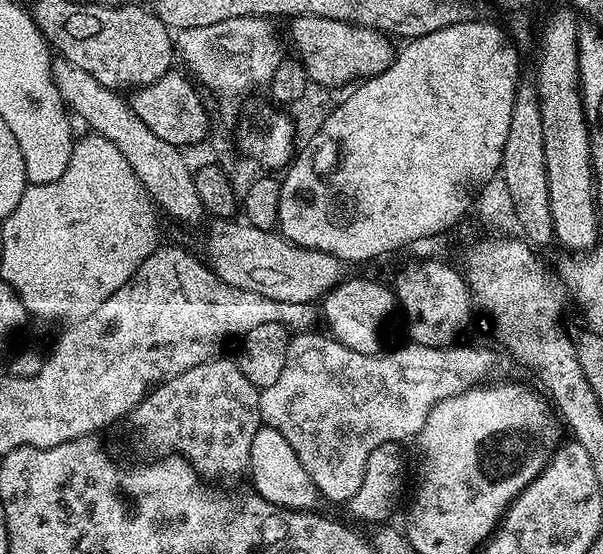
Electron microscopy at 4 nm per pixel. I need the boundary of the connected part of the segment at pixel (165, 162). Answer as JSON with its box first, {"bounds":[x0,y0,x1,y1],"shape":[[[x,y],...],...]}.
{"bounds":[52,58,205,224],"shape":[[[60,58],[52,65],[52,75],[56,77],[56,85],[65,105],[75,115],[77,112],[102,139],[109,140],[112,143],[109,145],[130,162],[134,174],[140,179],[140,185],[163,211],[165,208],[174,219],[184,224],[196,224],[200,219],[205,219],[202,198],[198,198],[198,186],[194,186],[193,165],[188,165],[181,149],[170,142],[162,142],[162,138],[153,134],[150,126],[146,126],[146,122],[134,114],[131,103],[125,97],[123,100],[120,97],[123,95],[117,89],[102,86],[94,74],[88,74],[86,70]]]}

